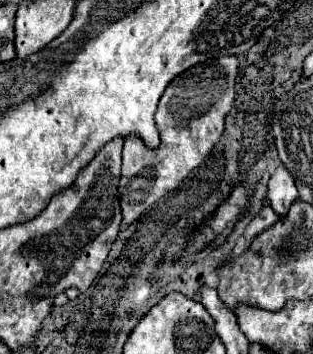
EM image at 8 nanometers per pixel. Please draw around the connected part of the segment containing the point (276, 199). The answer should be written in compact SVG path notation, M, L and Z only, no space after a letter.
M277 167L277 171L271 175L269 183L267 183L267 197L271 207L279 213L285 215L291 207L293 201L297 201L297 187L295 187L295 179L289 175L289 171L285 167Z

